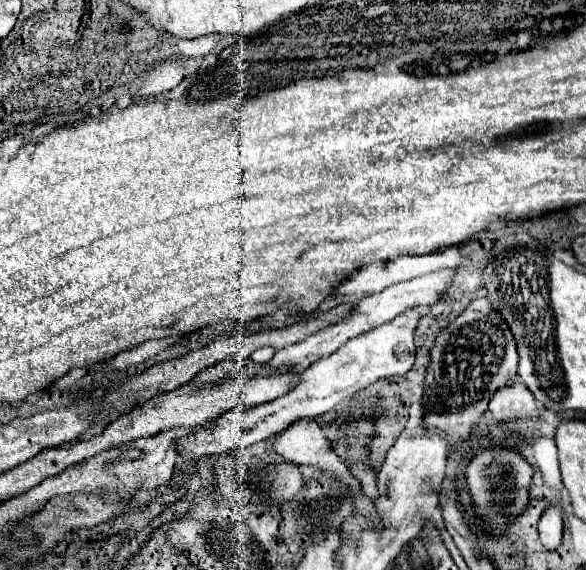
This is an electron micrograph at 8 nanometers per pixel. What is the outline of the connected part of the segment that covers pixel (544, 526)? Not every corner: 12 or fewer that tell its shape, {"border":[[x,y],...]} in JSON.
{"border":[[550,503],[538,523],[540,541],[556,549],[562,541],[562,509]]}

